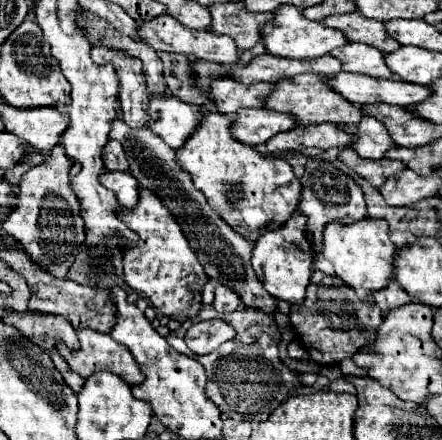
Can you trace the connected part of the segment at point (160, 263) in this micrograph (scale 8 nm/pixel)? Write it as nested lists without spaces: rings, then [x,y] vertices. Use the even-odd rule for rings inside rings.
[[[139,189],[139,201],[133,209],[121,207],[119,217],[139,235],[137,243],[123,245],[123,277],[125,283],[147,295],[149,301],[167,317],[177,321],[193,319],[201,309],[201,287],[207,283],[205,267],[197,261],[197,253],[189,247],[179,223],[151,189]]]

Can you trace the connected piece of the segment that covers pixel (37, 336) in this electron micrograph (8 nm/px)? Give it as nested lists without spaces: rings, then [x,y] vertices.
[[[3,309],[3,319],[19,329],[25,337],[31,337],[41,349],[49,351],[55,341],[63,341],[69,349],[77,349],[79,341],[75,335],[75,329],[71,323],[65,321],[65,317],[55,317],[47,313],[17,313],[13,309]]]

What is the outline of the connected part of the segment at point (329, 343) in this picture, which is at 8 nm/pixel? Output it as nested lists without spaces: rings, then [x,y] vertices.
[[[309,283],[303,303],[291,305],[289,319],[309,357],[319,365],[333,365],[343,359],[351,359],[355,349],[367,345],[367,341],[375,337],[375,329],[381,325],[383,313],[375,305],[373,297],[365,297],[363,301],[357,297],[355,289],[349,289],[347,285],[335,287]]]

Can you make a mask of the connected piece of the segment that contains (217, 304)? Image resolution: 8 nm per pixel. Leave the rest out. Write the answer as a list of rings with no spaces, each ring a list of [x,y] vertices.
[[[217,285],[213,307],[215,307],[217,311],[221,311],[221,313],[231,313],[231,311],[235,311],[235,309],[241,307],[241,297],[239,297],[235,291],[231,291],[229,287]]]

